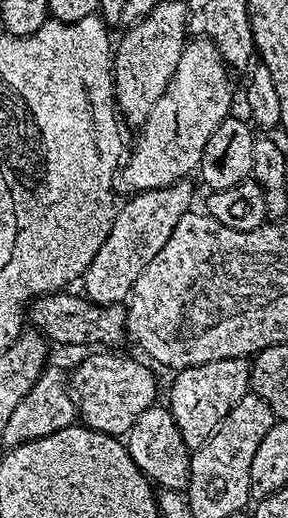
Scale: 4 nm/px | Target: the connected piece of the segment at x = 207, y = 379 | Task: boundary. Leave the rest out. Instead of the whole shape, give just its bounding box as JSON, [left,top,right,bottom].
[168,357,251,451]

